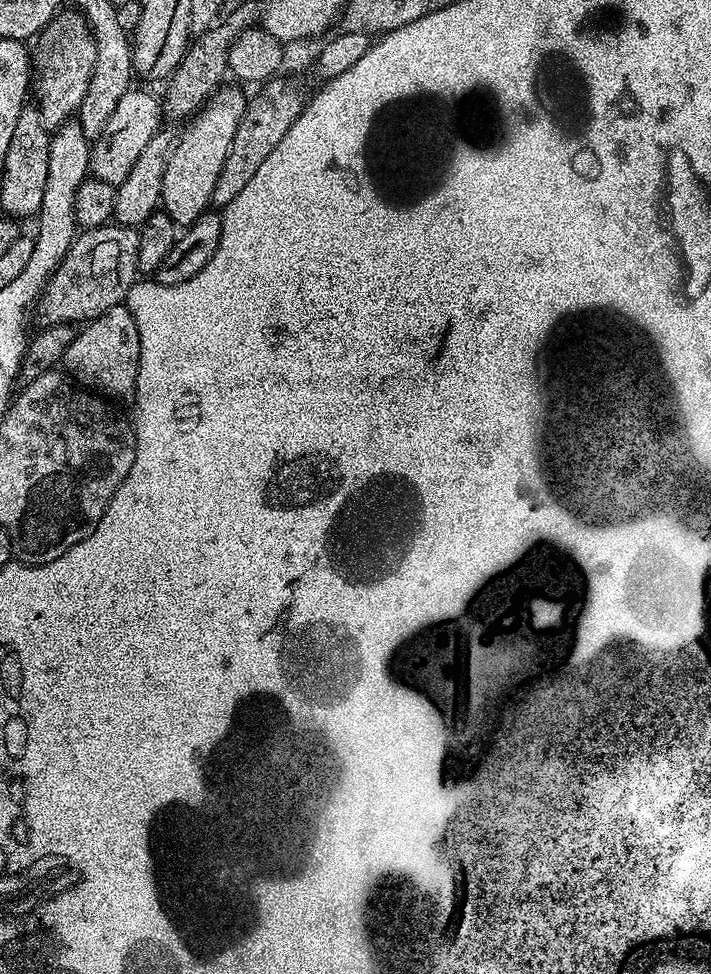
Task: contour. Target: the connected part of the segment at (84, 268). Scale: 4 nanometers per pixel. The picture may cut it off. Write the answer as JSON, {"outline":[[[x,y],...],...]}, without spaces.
{"outline":[[[75,239],[60,263],[55,265],[56,272],[47,277],[42,295],[38,301],[38,312],[49,316],[52,320],[76,320],[79,316],[95,318],[100,313],[119,305],[126,296],[126,284],[123,284],[122,272],[108,272],[104,268],[104,260],[100,256],[92,256],[92,252],[100,252],[100,248],[80,248]]]}

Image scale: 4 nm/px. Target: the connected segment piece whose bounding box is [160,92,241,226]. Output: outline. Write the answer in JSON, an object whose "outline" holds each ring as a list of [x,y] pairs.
{"outline":[[[220,92],[216,97],[209,99],[191,117],[190,122],[184,128],[184,141],[169,151],[164,161],[164,177],[162,178],[162,190],[160,199],[163,211],[176,226],[189,226],[203,214],[209,207],[212,195],[208,188],[214,190],[212,184],[212,172],[216,172],[216,164],[220,164],[220,156],[226,156],[231,142],[228,136],[234,138],[234,132],[238,129],[238,123],[232,124],[232,120],[240,120],[241,109],[232,110],[238,106],[238,99],[232,92]]]}

